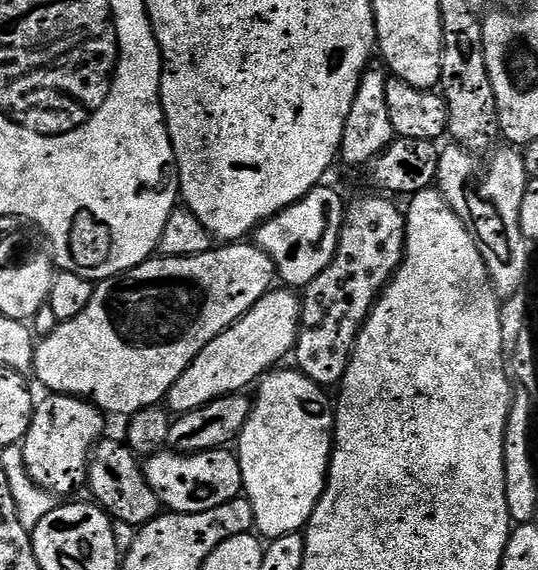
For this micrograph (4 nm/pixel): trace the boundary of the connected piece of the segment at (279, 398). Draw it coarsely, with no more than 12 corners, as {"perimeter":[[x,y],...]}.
{"perimeter":[[263,375],[237,439],[243,494],[267,540],[323,499],[328,391]]}

